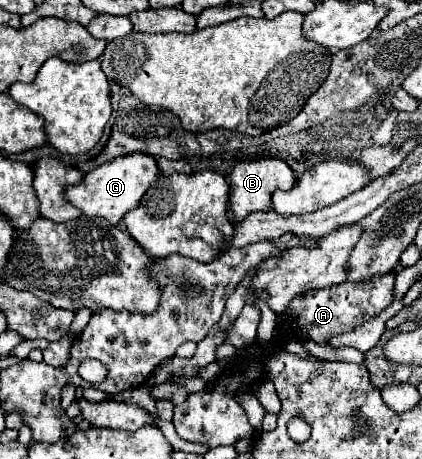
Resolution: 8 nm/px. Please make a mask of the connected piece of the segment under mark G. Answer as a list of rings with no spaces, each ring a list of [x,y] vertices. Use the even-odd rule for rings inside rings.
[[[127,154],[121,158],[115,158],[113,162],[107,162],[105,166],[99,166],[91,170],[81,184],[67,186],[65,194],[67,200],[77,206],[87,216],[101,216],[109,220],[111,224],[119,224],[119,220],[125,216],[125,212],[139,206],[145,192],[161,178],[161,170],[155,162],[155,158],[147,154]]]

